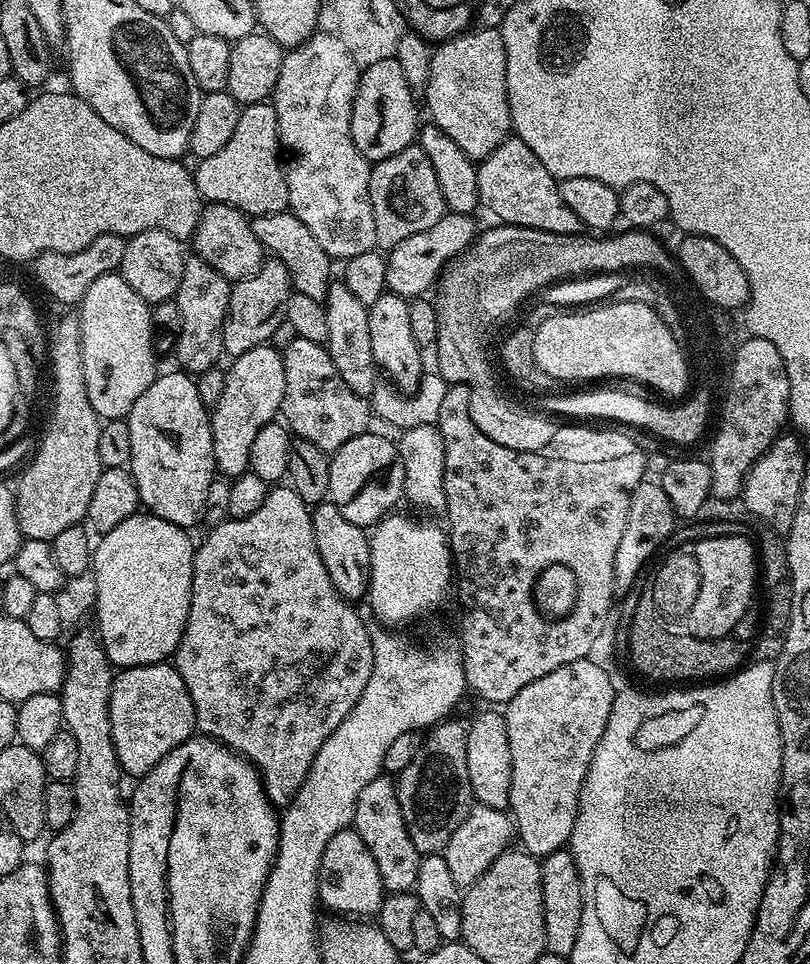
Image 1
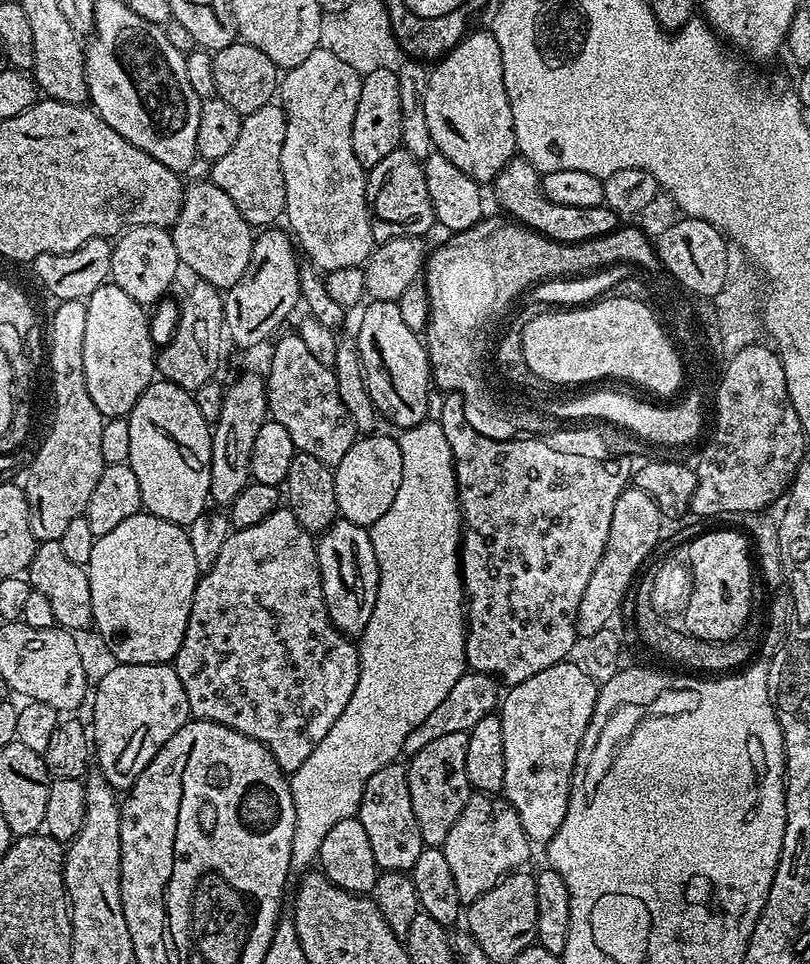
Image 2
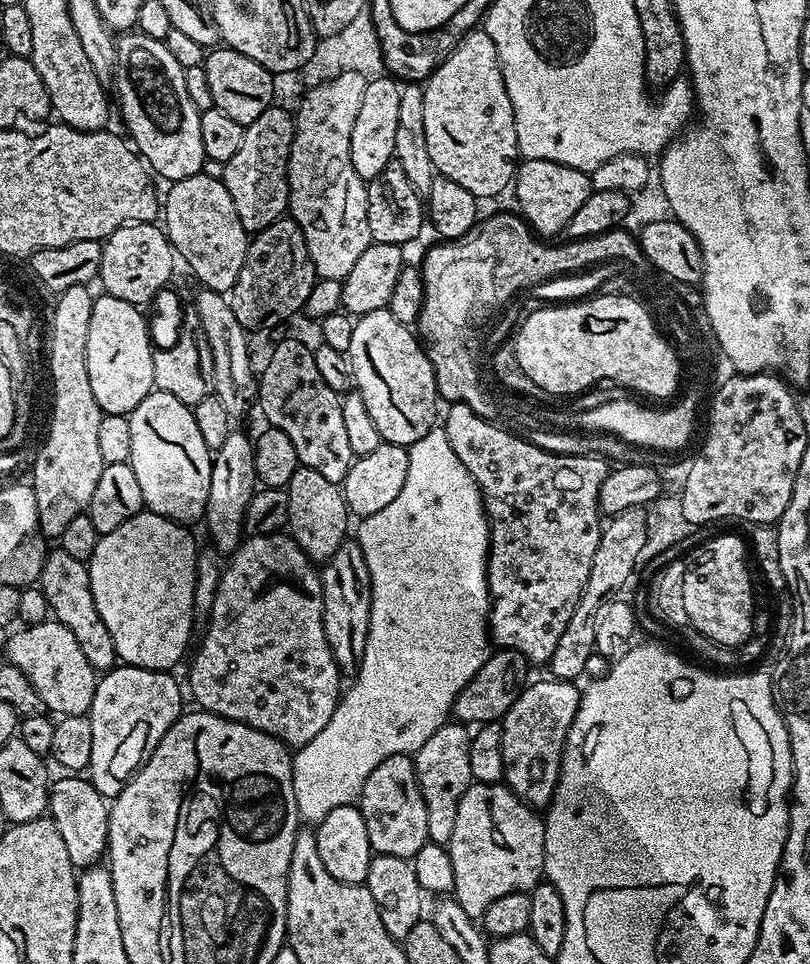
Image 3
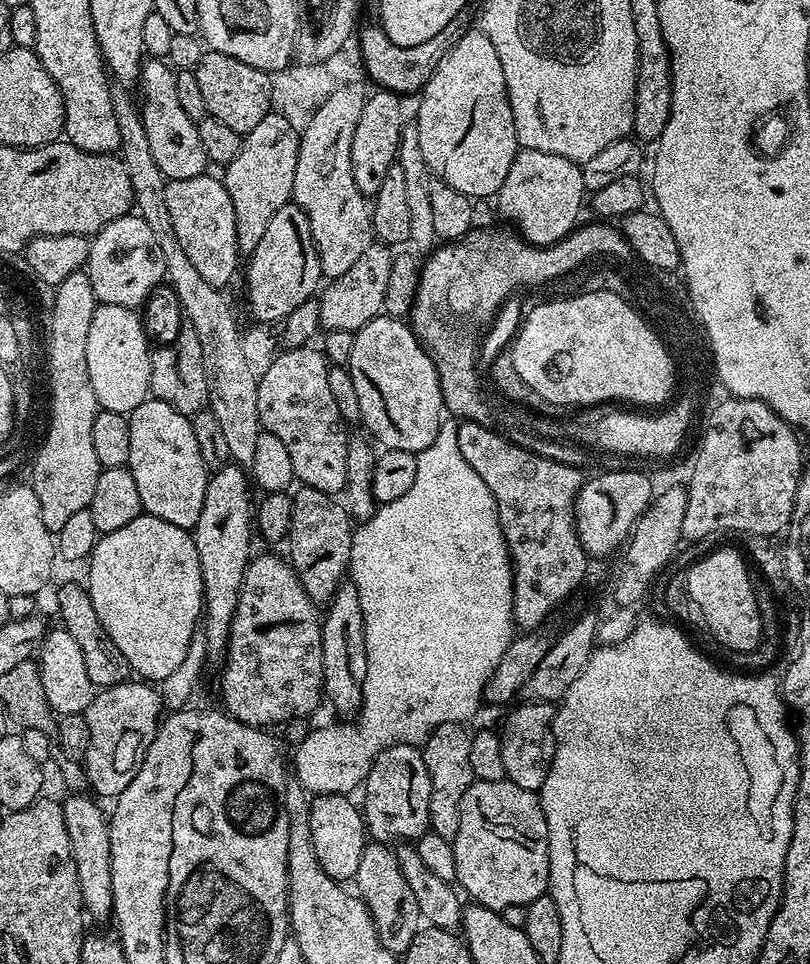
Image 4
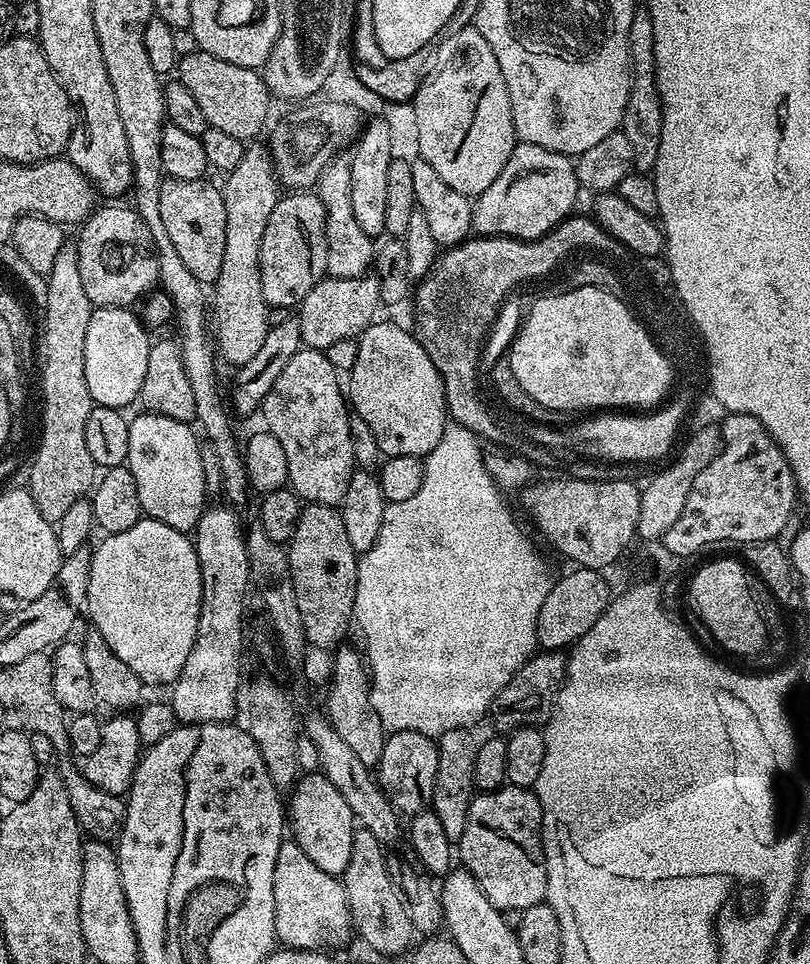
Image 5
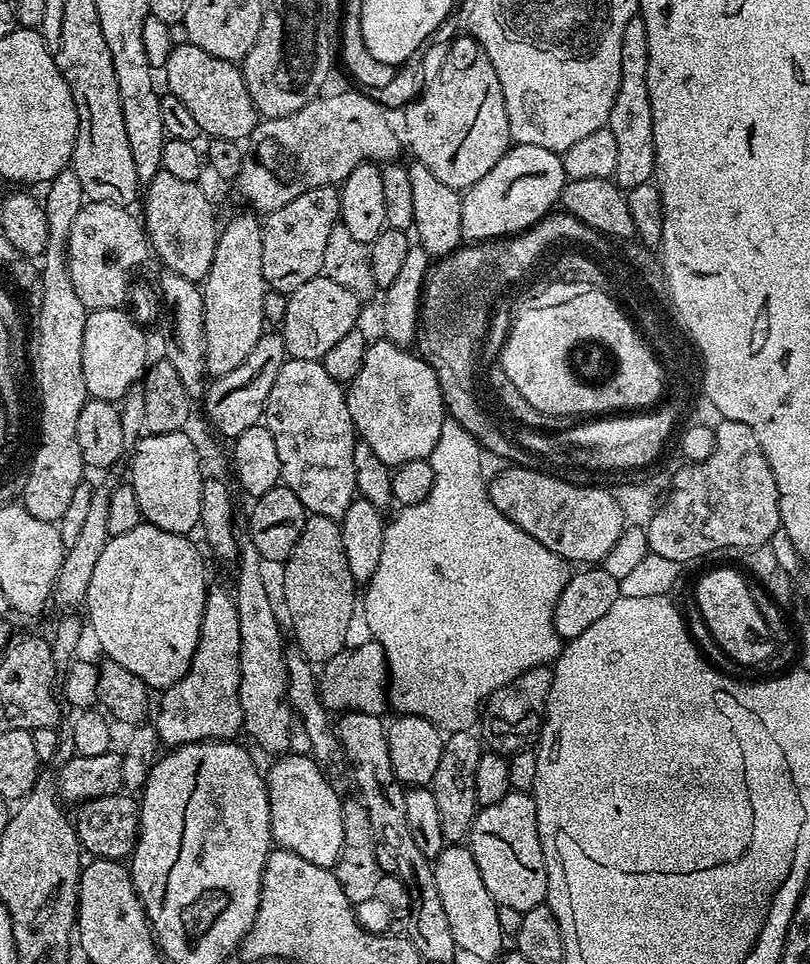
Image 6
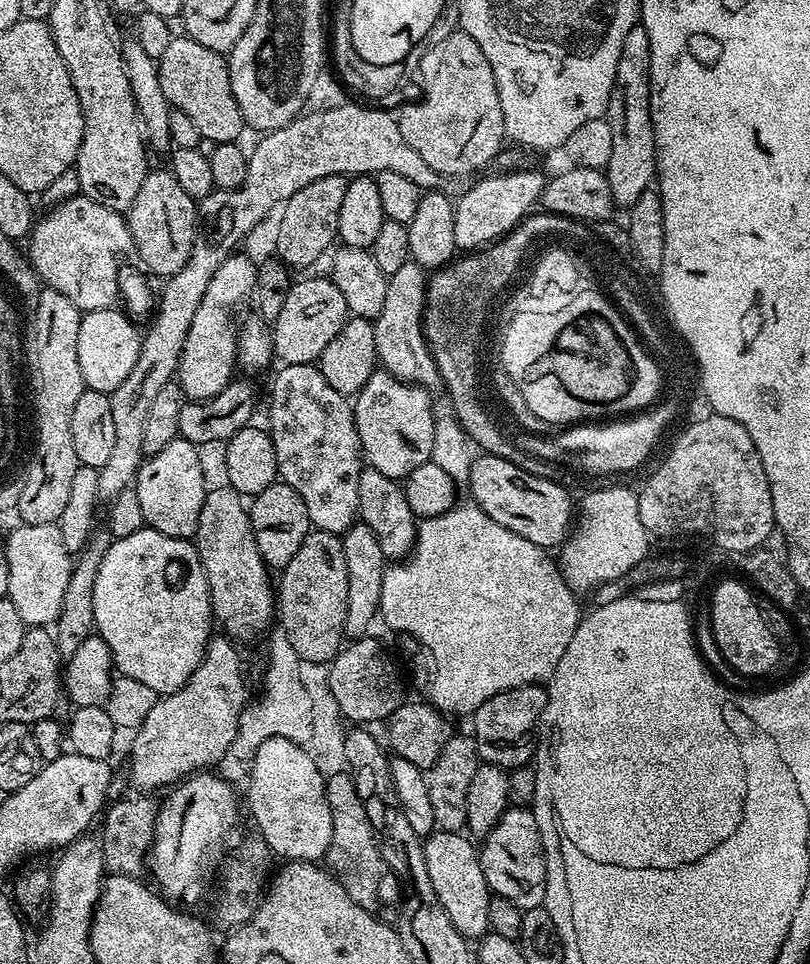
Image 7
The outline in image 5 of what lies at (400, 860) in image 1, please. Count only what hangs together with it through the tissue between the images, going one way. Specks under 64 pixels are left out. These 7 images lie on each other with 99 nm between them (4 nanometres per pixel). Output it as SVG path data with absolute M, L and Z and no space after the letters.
M414 730L393 732L385 739L382 746L382 758L374 775L381 792L391 802L397 813L411 818L431 805L434 782L438 774L439 753L437 741L433 737L418 734Z

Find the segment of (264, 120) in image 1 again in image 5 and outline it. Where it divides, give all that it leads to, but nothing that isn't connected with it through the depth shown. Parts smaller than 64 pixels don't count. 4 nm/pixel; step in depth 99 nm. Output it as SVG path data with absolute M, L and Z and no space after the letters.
M260 142L245 147L242 162L227 173L225 180L228 181L222 184L222 191L226 206L226 250L222 253L222 270L218 270L214 285L216 296L214 292L210 316L214 321L214 342L219 355L224 355L233 366L239 366L250 362L250 358L262 350L262 342L266 342L270 327L269 306L262 298L260 251L266 222L270 222L270 214L282 192L278 187L272 153Z

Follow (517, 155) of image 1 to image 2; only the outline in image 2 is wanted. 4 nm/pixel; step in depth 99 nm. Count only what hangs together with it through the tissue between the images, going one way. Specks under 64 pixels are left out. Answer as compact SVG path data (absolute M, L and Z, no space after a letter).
M513 158L497 174L494 187L496 187L497 202L508 211L505 213L511 219L563 244L581 244L590 238L610 234L618 227L616 212L604 204L593 208L575 208L574 206L556 204L550 198L546 198L543 187L538 183L536 167L523 158Z

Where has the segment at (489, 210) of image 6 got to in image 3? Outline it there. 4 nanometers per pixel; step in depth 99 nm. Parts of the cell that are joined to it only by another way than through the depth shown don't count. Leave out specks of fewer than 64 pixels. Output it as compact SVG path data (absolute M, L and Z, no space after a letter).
M524 160L516 169L514 192L515 188L516 200L520 203L519 215L528 221L528 227L533 232L544 238L556 238L559 232L563 233L568 227L570 218L574 218L574 214L578 214L578 210L582 210L582 202L586 202L586 198L593 192L589 173L545 160Z

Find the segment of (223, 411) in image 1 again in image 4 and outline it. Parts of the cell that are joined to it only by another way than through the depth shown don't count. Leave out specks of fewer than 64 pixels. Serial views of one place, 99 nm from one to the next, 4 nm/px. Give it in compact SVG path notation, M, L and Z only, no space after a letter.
M233 462L215 469L209 475L206 498L202 502L202 514L198 514L194 529L204 587L202 629L209 653L212 654L223 653L228 643L228 631L232 625L240 587L248 569L248 561L254 555L254 500L248 497L248 484L250 488L245 469Z

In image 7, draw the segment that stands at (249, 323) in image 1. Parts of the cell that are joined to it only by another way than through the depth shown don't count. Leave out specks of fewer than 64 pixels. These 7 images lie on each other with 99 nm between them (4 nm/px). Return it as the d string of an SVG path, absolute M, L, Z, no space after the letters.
M347 175L318 178L317 181L310 182L308 186L303 186L287 200L285 214L282 215L282 226L279 227L275 255L289 269L308 268L328 247L329 249L333 247L331 235L330 237L312 236L312 228L318 227L319 224L335 225L338 210L342 210L342 197L346 194L348 181Z

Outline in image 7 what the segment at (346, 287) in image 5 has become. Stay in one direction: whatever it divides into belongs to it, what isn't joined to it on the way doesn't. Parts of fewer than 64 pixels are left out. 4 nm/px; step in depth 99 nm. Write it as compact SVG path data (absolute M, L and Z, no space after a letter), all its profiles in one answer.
M316 276L313 280L297 279L286 294L286 302L282 302L282 310L278 310L278 318L270 328L275 359L284 364L316 364L322 350L326 350L334 334L338 334L349 319L346 298L342 298L342 290L334 286L331 278L324 277L323 280Z

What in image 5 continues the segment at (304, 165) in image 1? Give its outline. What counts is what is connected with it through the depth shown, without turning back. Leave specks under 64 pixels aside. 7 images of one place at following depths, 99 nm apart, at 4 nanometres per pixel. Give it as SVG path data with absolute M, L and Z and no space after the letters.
M337 155L329 161L327 168L315 183L314 191L326 210L327 275L338 278L358 278L373 267L374 240L366 234L366 230L362 230L362 226L358 226L358 218L354 218L354 209L350 206L349 157L342 155Z

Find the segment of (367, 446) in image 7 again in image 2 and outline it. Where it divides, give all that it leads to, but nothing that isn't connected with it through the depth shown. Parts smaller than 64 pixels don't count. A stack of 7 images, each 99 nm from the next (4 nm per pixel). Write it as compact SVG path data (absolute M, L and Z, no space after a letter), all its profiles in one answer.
M372 300L360 316L360 329L354 343L364 367L366 386L377 413L384 416L396 430L413 428L429 419L430 369L425 341L406 322L402 322L394 300Z

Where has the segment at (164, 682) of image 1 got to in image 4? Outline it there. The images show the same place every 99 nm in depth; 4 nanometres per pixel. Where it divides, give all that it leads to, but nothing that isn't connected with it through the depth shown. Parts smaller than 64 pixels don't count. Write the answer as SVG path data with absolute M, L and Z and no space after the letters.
M132 678L122 684L115 684L109 688L101 688L96 697L90 702L90 706L82 713L90 726L90 734L93 736L92 745L86 750L82 758L82 767L88 773L89 785L94 789L95 795L115 798L130 786L134 774L144 761L144 756L150 750L150 746L156 737L156 729L162 723L162 705L159 691L151 683L141 682Z

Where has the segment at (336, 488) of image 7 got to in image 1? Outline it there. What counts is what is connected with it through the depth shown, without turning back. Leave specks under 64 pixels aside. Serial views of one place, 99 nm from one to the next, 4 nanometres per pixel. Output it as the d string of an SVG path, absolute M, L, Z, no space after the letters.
M297 335L291 339L282 348L286 370L286 392L280 407L283 423L293 437L314 442L314 446L331 454L350 442L350 438L369 431L371 424L368 423L374 420L374 413L365 397L354 394L354 390L342 382L325 345Z

